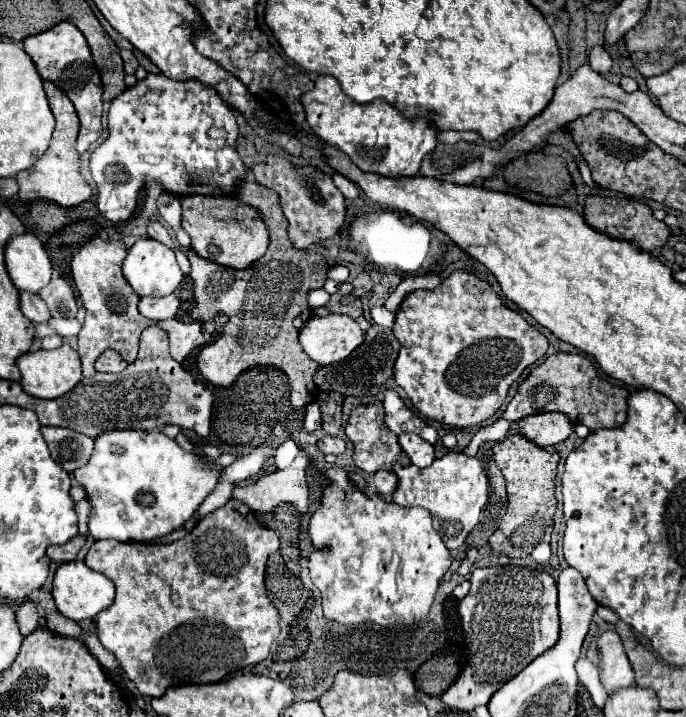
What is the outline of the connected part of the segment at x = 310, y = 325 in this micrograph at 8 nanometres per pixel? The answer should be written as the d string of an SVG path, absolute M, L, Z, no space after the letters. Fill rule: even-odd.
M329 314L325 318L311 316L299 332L301 348L311 360L317 360L317 364L321 366L329 366L345 360L357 346L361 346L361 342L363 342L363 330L351 316L345 316L345 314Z

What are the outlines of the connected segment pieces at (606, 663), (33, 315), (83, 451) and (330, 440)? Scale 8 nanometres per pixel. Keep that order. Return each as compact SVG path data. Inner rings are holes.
M603 632L597 640L597 646L599 646L599 670L601 670L599 676L601 676L603 688L609 694L613 694L621 688L631 686L635 674L627 660L619 634Z
M21 292L21 312L35 324L37 322L45 324L51 318L47 304L39 296L33 296L29 292Z
M43 426L41 432L53 460L61 464L61 468L65 468L69 474L89 462L95 444L93 438L69 428L55 428L55 426Z
M323 436L317 442L317 446L319 446L319 450L323 454L335 454L335 456L339 456L339 454L345 452L345 440L339 438L339 436Z

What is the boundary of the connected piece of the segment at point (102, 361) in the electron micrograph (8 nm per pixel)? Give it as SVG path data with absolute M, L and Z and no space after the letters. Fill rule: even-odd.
M105 350L95 364L97 372L123 372L127 368L127 362L121 358L117 350Z

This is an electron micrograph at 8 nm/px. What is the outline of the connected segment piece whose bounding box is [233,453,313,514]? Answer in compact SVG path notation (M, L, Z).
M300 453L285 470L261 476L251 486L237 486L233 498L245 502L253 512L271 512L279 504L293 504L303 514L309 506L305 470L310 464L313 458Z

